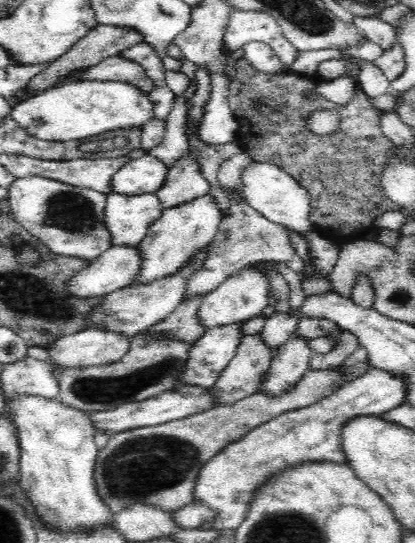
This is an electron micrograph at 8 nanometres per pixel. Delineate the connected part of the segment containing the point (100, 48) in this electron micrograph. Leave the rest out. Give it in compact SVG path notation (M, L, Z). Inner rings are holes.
M97 24L85 37L80 39L68 52L64 53L60 58L57 58L53 63L37 73L28 84L24 87L26 97L30 98L41 92L53 89L65 82L69 82L71 75L87 69L89 66L103 61L108 57L118 55L121 50L143 42L143 36L134 29L127 29L126 27L115 27L113 25Z

